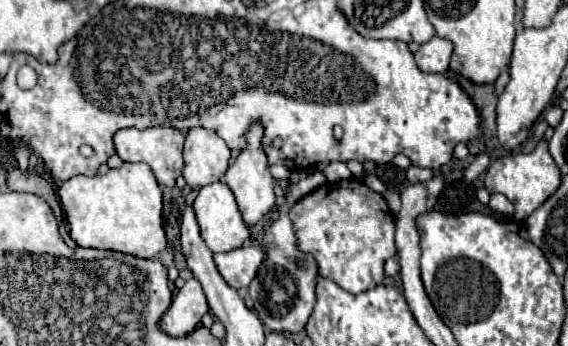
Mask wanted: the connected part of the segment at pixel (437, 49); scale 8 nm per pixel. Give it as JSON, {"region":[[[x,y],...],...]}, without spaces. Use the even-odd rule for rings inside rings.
{"region":[[[433,36],[429,42],[421,44],[415,54],[415,62],[423,72],[447,72],[453,54],[453,44],[445,38]]]}

